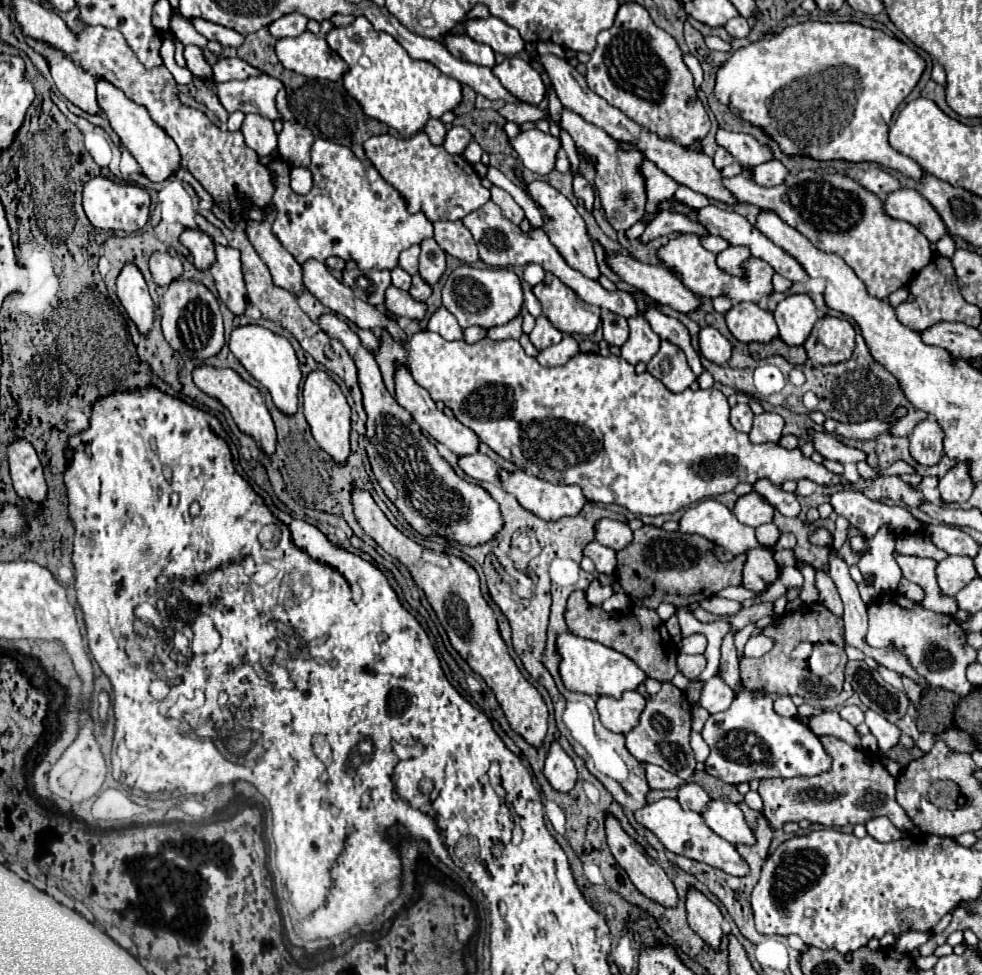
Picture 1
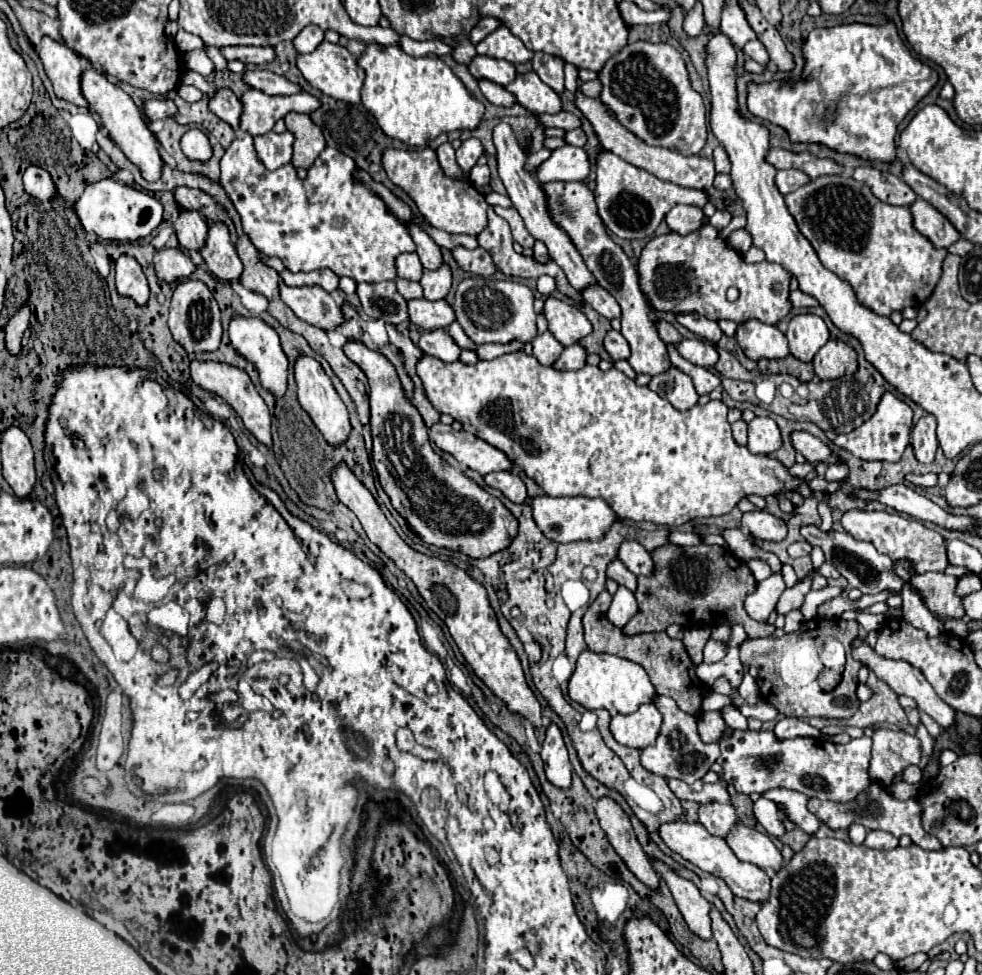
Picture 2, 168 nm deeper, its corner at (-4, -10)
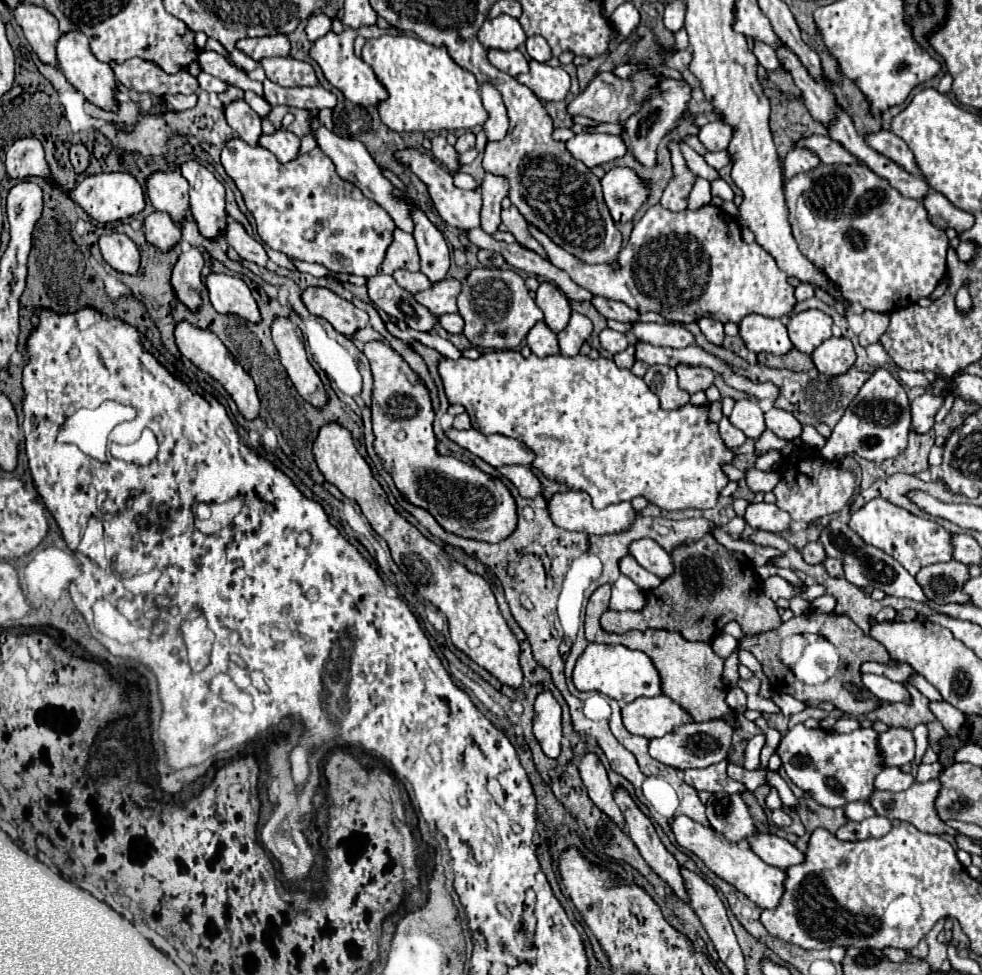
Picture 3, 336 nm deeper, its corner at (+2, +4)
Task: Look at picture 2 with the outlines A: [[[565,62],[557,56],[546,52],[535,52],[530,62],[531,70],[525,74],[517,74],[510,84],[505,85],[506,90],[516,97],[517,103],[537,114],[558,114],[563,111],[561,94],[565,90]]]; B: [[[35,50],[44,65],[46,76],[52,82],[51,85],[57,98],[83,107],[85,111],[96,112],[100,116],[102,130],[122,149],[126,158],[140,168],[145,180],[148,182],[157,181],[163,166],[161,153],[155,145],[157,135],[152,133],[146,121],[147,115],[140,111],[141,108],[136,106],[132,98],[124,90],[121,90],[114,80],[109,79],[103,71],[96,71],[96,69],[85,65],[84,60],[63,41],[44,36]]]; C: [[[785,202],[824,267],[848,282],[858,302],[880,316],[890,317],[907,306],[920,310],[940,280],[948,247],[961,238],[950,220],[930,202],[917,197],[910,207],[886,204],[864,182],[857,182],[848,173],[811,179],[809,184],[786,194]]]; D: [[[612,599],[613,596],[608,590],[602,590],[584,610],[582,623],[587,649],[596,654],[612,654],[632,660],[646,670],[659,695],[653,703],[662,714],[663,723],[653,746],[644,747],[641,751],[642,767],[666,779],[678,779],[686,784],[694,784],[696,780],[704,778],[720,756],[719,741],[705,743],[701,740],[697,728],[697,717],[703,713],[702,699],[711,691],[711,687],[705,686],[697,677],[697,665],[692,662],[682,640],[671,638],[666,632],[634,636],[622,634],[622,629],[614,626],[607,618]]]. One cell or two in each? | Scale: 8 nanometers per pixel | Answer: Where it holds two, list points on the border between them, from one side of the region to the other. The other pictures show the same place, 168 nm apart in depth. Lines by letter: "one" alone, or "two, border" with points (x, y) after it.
A: two, border (531, 70), (546, 83), (560, 95)
B: two, border (84, 64), (79, 76), (79, 89), (87, 103), (88, 109)
C: two, border (909, 207), (912, 224), (934, 245), (947, 249)
D: two, border (659, 695), (667, 695), (682, 710), (696, 717)

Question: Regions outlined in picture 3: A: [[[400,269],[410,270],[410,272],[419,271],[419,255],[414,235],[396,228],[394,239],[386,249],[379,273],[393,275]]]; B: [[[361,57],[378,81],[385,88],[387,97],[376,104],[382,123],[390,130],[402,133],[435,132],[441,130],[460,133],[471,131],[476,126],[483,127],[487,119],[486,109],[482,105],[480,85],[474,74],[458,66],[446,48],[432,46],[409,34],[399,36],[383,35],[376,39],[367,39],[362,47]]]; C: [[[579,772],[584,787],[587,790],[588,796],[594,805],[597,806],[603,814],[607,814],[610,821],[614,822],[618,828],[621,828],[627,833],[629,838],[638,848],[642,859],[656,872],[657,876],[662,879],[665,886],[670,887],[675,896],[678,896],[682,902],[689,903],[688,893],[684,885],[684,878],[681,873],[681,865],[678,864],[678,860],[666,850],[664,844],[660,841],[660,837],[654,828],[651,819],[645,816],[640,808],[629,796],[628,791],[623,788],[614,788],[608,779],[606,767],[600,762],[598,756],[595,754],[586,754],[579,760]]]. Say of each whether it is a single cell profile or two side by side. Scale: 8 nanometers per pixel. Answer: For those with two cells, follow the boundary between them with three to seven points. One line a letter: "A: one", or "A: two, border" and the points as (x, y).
A: one
B: one
C: two, border (615, 788), (613, 797), (623, 815), (624, 829)

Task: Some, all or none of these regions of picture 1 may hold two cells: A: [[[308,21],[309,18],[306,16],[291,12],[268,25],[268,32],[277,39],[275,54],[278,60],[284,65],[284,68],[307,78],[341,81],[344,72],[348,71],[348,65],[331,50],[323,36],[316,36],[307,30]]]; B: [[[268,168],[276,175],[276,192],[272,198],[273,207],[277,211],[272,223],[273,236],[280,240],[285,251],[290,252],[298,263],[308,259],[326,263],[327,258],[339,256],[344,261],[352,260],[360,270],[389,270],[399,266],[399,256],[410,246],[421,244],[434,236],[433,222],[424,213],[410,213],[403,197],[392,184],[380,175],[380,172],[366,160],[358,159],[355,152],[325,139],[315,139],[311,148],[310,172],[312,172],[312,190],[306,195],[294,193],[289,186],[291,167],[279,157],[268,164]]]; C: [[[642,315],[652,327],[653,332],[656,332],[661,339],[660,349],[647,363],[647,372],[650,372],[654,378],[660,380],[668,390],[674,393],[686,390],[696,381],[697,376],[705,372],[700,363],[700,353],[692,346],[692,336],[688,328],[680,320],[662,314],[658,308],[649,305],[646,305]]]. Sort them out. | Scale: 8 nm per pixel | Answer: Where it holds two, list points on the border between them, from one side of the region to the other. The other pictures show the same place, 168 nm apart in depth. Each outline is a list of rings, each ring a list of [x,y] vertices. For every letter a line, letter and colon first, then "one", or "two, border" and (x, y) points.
A: two, border (306, 29), (298, 35), (277, 39)
B: one
C: two, border (661, 339), (664, 338), (673, 342), (683, 352), (688, 367), (696, 376)

